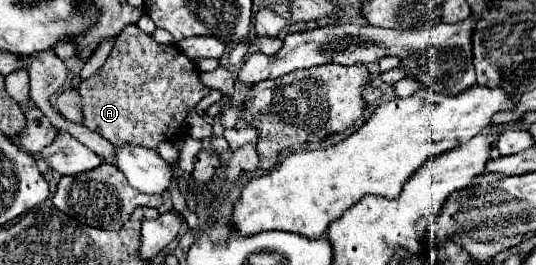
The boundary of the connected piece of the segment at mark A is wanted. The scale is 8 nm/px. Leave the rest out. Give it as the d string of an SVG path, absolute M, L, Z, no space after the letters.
M136 24L118 34L108 60L102 64L100 74L92 74L80 82L82 96L82 124L112 144L142 144L156 148L160 142L178 140L186 134L186 110L196 106L210 94L196 72L196 64L188 60L178 46L158 44L152 36L144 34Z

